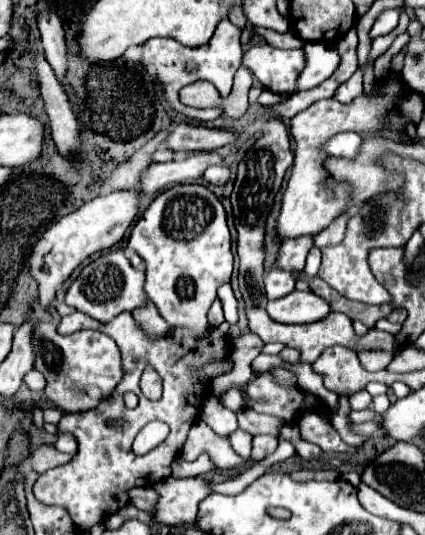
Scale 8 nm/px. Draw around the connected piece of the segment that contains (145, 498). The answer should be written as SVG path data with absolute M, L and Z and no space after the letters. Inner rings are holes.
M152 486L130 489L128 495L130 502L143 511L151 511L158 500L158 494Z

